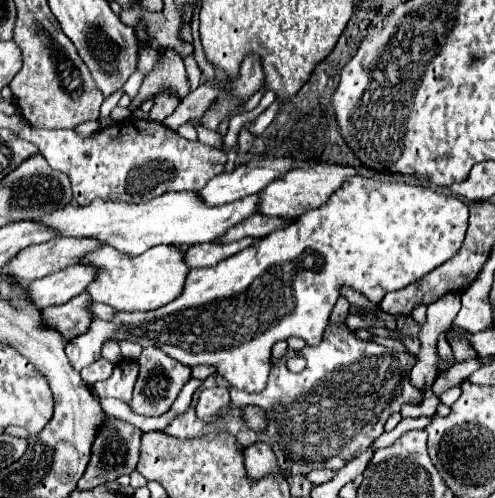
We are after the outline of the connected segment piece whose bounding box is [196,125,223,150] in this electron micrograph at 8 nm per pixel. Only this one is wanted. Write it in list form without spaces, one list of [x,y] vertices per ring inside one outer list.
[[[198,125],[196,127],[196,130],[197,130],[199,141],[213,148],[219,150],[223,149],[222,138],[217,132],[207,129],[203,125]]]

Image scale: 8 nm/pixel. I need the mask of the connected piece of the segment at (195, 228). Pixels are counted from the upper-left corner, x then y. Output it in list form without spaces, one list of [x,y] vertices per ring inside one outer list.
[[[166,192],[164,196],[158,196],[154,200],[140,202],[140,204],[122,204],[118,200],[94,200],[88,206],[68,204],[66,208],[54,210],[52,214],[30,218],[30,220],[46,224],[58,236],[94,238],[94,240],[100,240],[102,244],[116,248],[124,256],[134,258],[158,244],[184,248],[184,246],[192,246],[200,242],[210,242],[210,240],[214,242],[228,228],[256,214],[256,204],[258,204],[258,194],[246,196],[242,200],[236,200],[224,206],[210,208],[196,196],[196,192]]]

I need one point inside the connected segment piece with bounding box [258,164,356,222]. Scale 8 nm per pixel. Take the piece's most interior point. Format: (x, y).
(290, 196)

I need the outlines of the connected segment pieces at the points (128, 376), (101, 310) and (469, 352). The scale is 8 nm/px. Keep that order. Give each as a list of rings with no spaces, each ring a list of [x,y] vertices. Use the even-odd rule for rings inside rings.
[[[120,360],[114,366],[114,374],[104,382],[94,384],[92,388],[100,398],[110,396],[110,398],[130,402],[136,378],[138,378],[138,362],[136,360]]]
[[[92,304],[90,308],[90,314],[96,316],[96,318],[102,318],[102,320],[110,320],[114,316],[114,308],[106,306],[106,304]]]
[[[450,328],[450,332],[448,332],[448,342],[450,342],[452,350],[454,350],[456,360],[474,358],[474,356],[476,356],[476,350],[470,346],[470,342],[464,340],[464,338],[458,338],[458,340],[456,340],[456,338],[454,338],[454,332],[456,332],[456,328]]]

